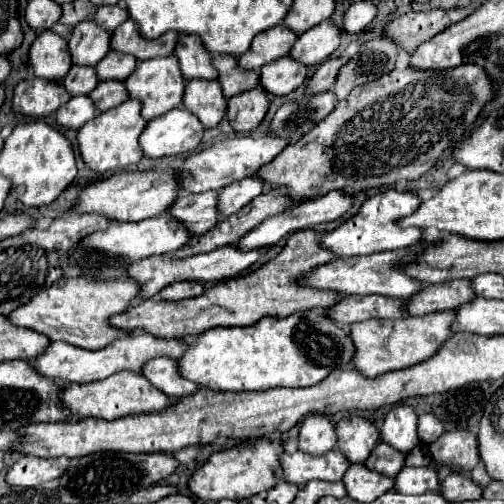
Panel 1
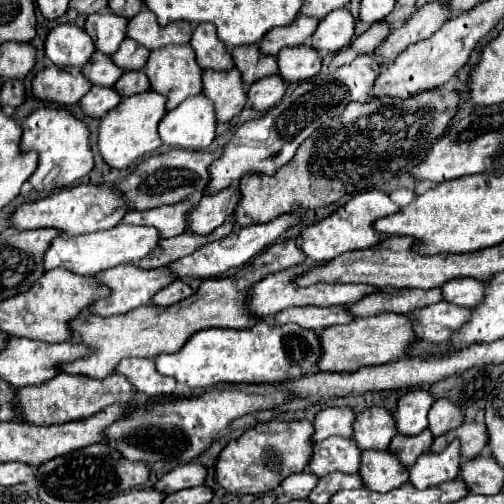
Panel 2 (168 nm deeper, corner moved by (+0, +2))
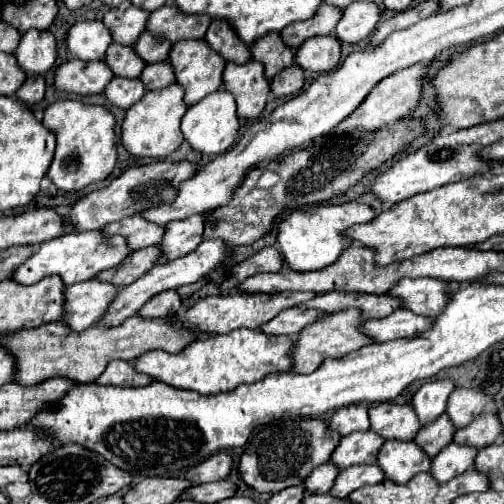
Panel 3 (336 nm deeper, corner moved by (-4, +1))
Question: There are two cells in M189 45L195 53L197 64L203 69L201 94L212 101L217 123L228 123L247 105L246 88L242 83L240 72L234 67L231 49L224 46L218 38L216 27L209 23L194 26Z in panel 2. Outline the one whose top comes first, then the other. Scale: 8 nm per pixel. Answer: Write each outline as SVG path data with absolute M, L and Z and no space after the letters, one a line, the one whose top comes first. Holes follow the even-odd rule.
M212 24L195 25L189 45L203 71L210 69L226 72L234 67L231 49L226 48L219 40L216 27Z
M236 67L226 72L202 71L201 94L212 101L217 123L228 123L247 105L246 88Z

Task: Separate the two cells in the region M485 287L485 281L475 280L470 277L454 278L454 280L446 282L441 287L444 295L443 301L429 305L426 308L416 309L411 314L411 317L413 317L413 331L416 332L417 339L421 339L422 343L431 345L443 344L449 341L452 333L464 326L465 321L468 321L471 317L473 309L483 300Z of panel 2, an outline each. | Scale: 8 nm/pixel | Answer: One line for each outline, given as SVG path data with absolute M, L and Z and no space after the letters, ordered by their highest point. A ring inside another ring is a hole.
M470 277L454 278L444 286L443 301L457 304L457 307L475 308L485 296L486 282L475 280Z
M446 301L437 302L426 308L416 309L413 317L413 331L422 343L443 344L452 337L452 333L464 326L473 312L470 307L457 307Z

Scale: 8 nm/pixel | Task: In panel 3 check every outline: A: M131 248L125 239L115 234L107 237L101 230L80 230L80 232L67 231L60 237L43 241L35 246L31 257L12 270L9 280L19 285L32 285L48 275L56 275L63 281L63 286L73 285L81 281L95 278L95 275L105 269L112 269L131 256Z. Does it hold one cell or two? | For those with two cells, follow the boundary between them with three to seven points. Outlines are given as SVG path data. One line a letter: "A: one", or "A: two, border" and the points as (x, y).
A: one

